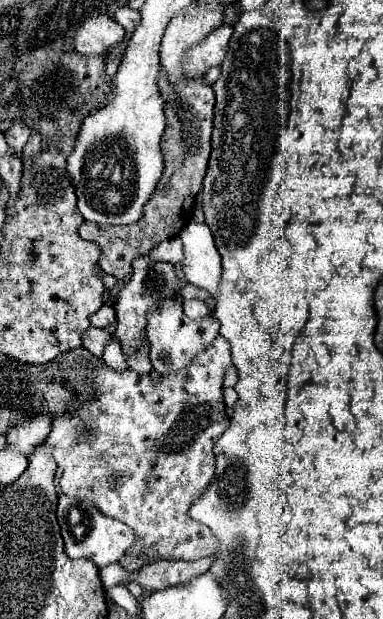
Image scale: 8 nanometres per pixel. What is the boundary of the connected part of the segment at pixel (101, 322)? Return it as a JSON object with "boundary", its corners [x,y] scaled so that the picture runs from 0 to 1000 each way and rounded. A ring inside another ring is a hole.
{"boundary":[[[269,491],[248,507],[238,507],[238,523],[253,530],[279,530],[300,520],[300,498],[285,491]]]}

